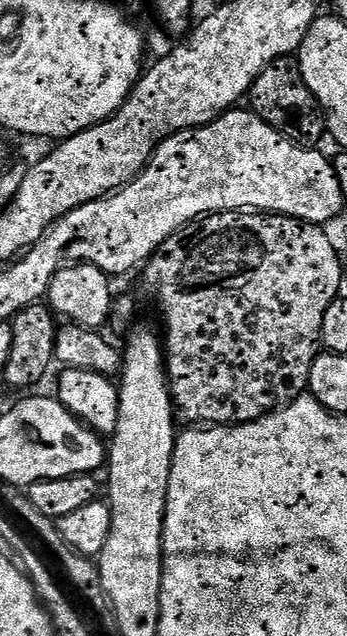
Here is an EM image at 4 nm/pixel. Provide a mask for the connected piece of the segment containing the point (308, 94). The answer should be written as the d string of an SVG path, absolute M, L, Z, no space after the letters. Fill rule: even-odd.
M287 57L269 63L264 73L256 77L253 87L250 88L248 103L255 115L259 115L265 123L272 125L272 129L276 129L294 143L318 145L322 135L324 139L327 134L328 128L322 106L316 101L312 89L308 89L300 73L297 58Z

